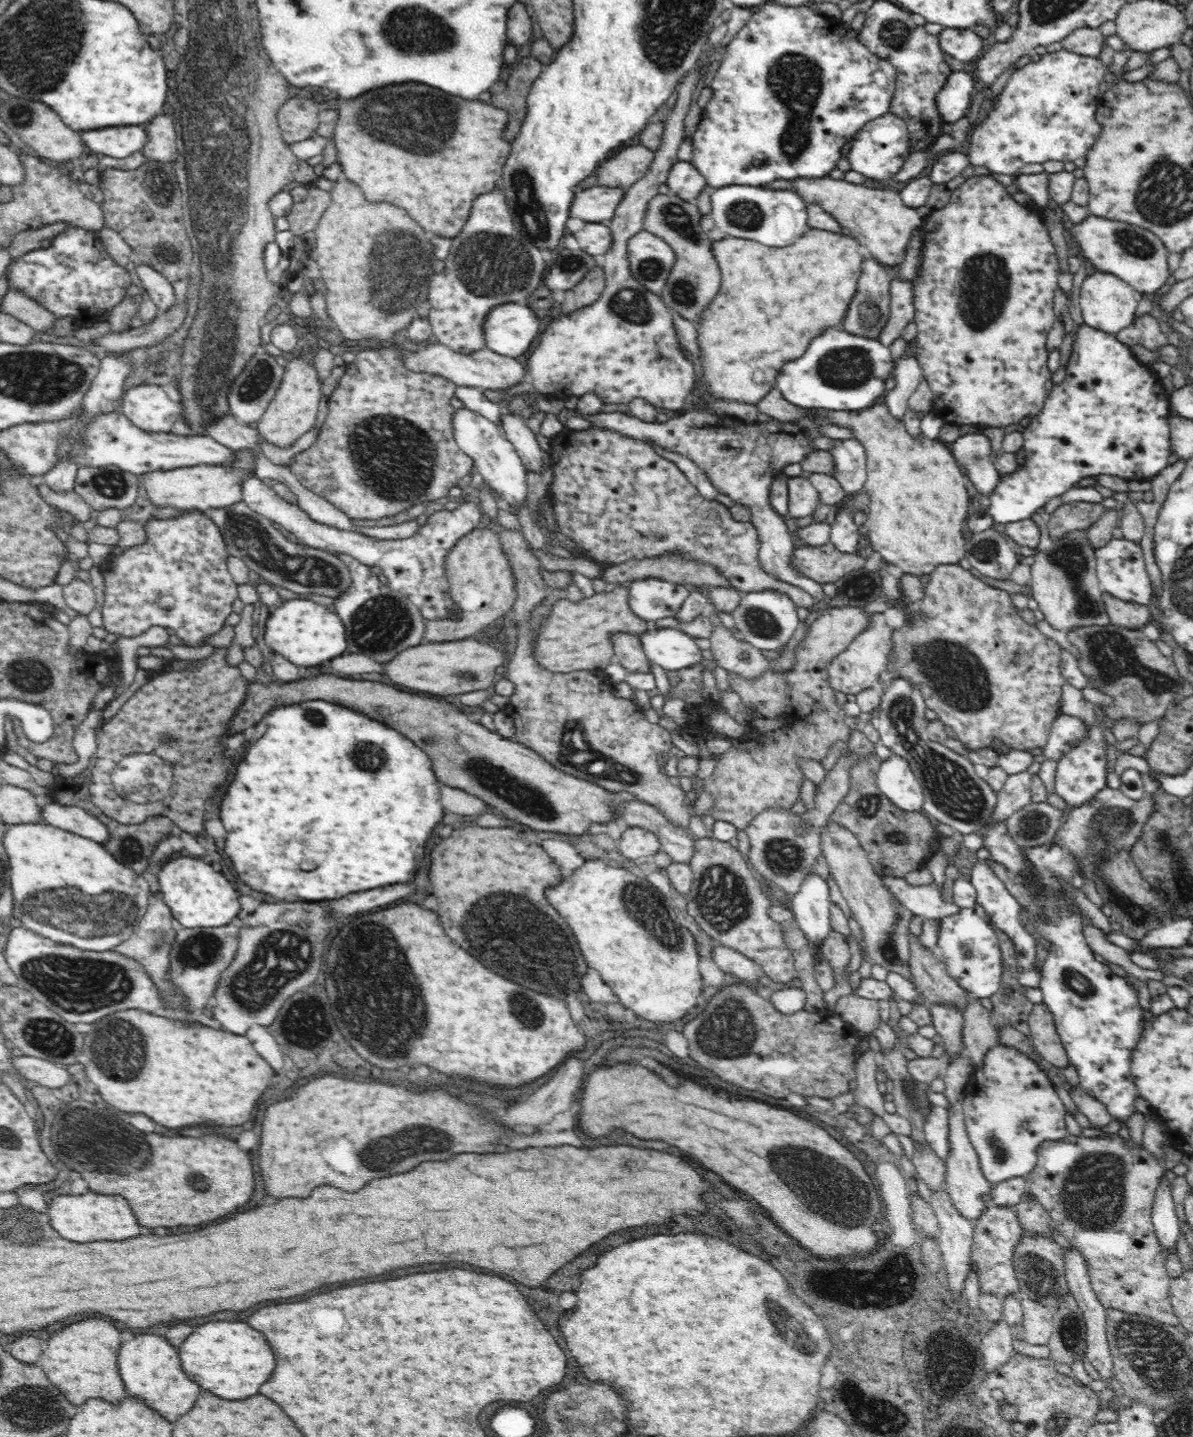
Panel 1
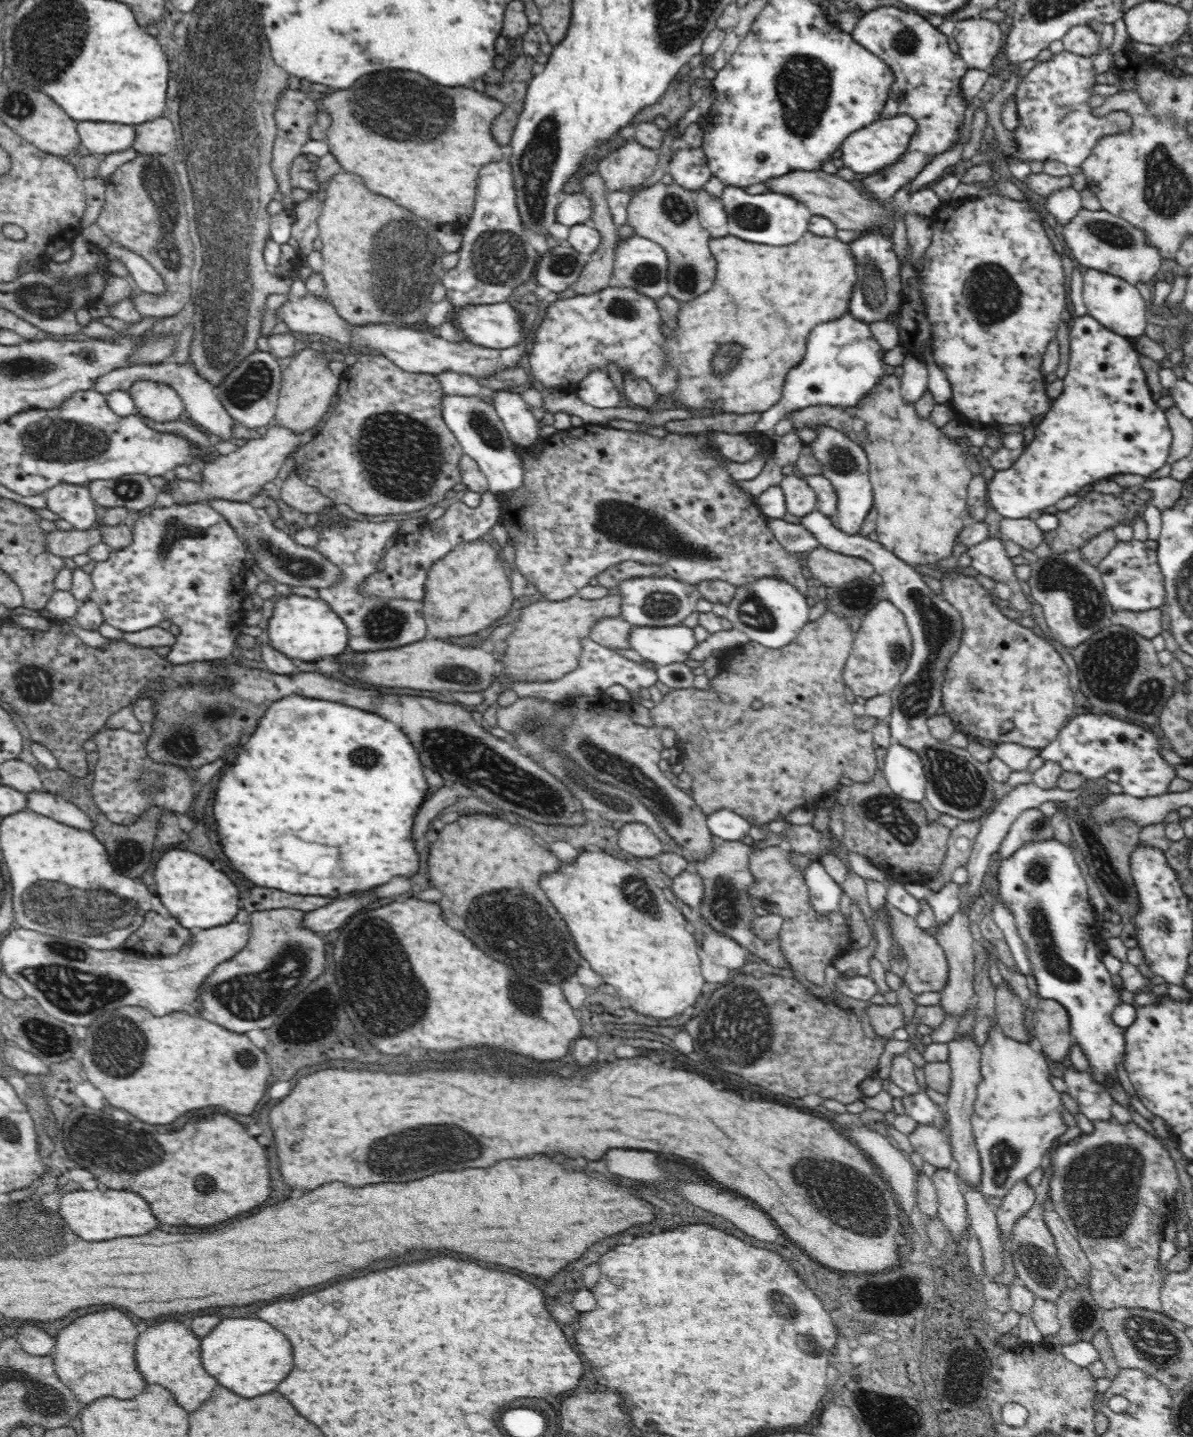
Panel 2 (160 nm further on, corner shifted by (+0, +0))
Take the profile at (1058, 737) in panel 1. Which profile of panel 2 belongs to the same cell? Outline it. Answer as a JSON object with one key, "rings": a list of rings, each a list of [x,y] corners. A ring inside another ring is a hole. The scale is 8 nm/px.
{"rings":[[[1101,712],[1100,714],[1087,713],[1072,717],[1060,728],[1056,740],[1052,740],[1046,748],[1040,749],[1040,756],[1046,761],[1060,763],[1064,771],[1077,772],[1080,776],[1083,774],[1083,777],[1088,780],[1096,780],[1104,775],[1106,768],[1114,767],[1119,772],[1118,782],[1122,785],[1124,793],[1135,797],[1148,797],[1168,793],[1170,782],[1176,778],[1174,765],[1168,763],[1160,755],[1162,748],[1164,746],[1158,741],[1158,736],[1145,729],[1145,726]]]}

